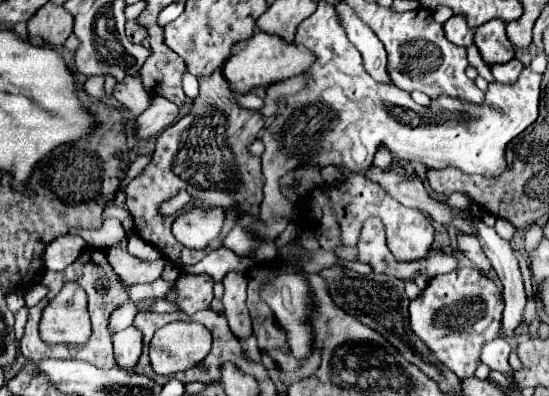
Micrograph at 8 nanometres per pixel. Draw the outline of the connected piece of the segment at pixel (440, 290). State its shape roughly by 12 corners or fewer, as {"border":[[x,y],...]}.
{"border":[[483,271],[429,279],[415,335],[459,379],[501,335],[503,295]]}

